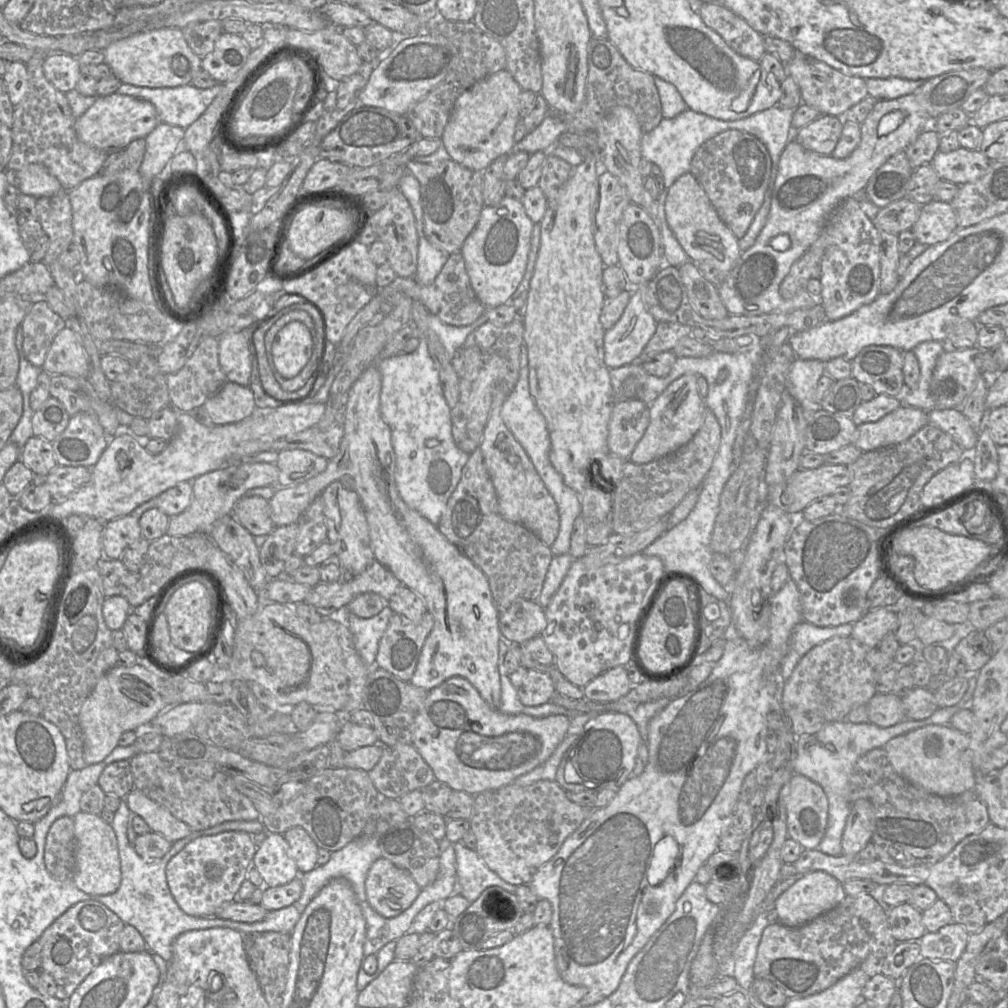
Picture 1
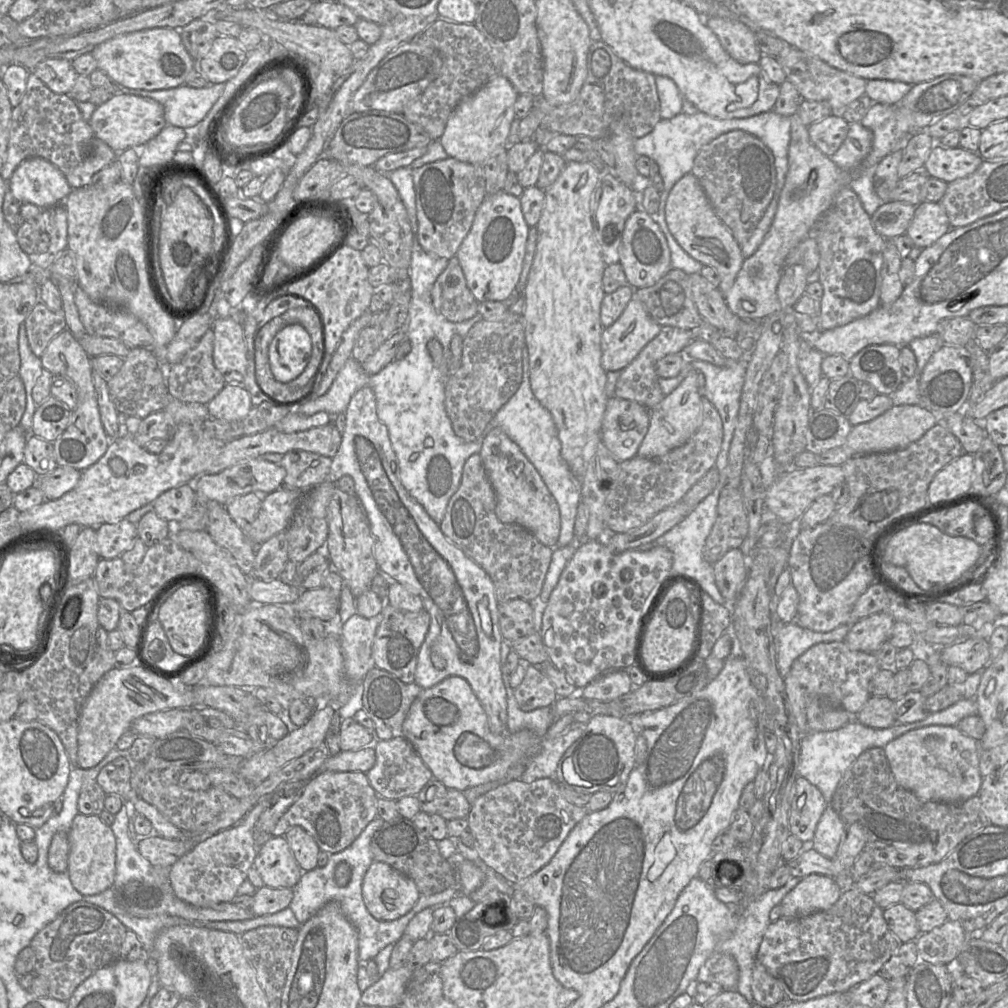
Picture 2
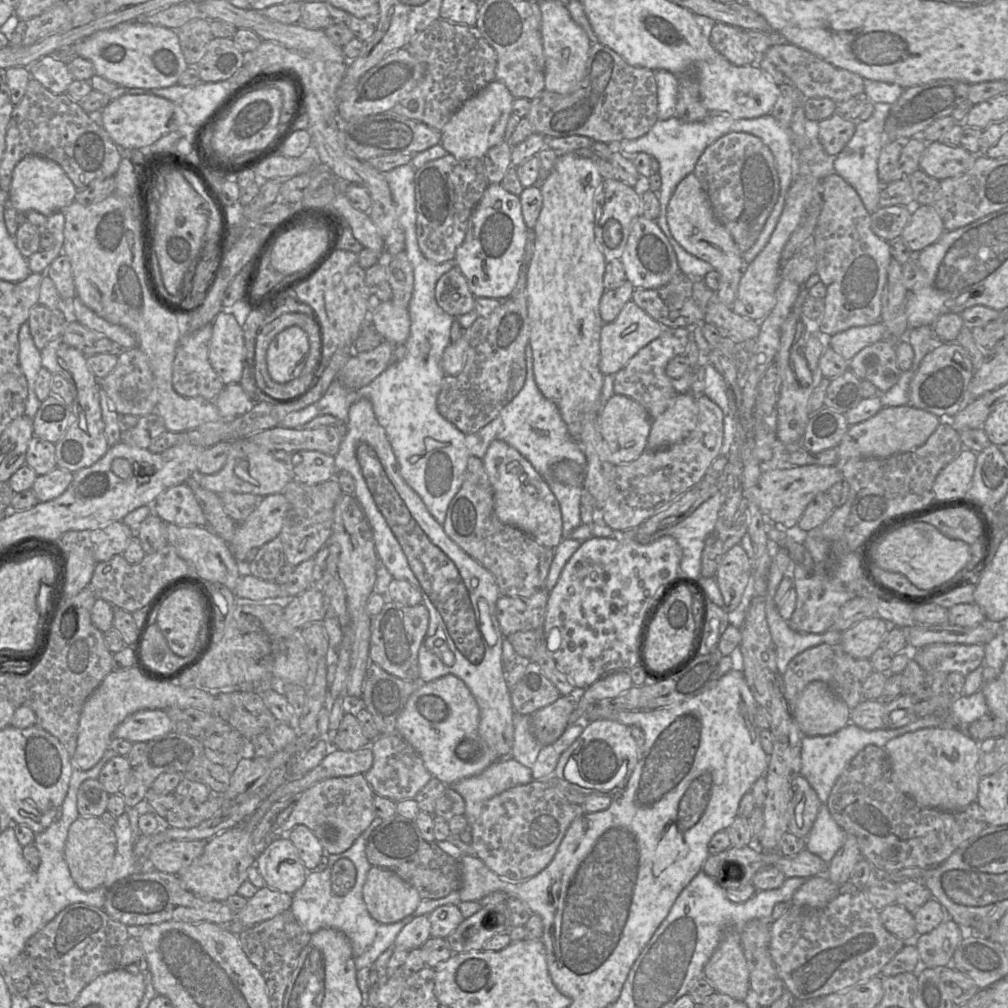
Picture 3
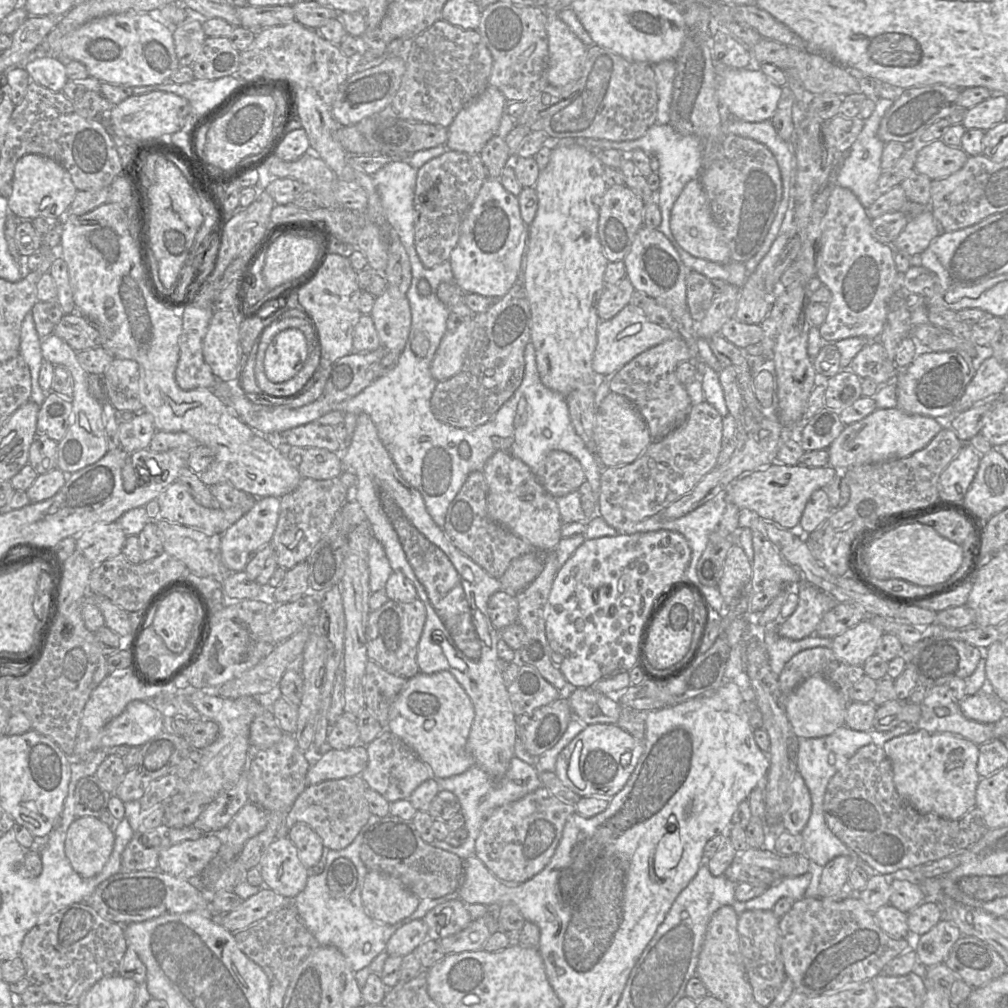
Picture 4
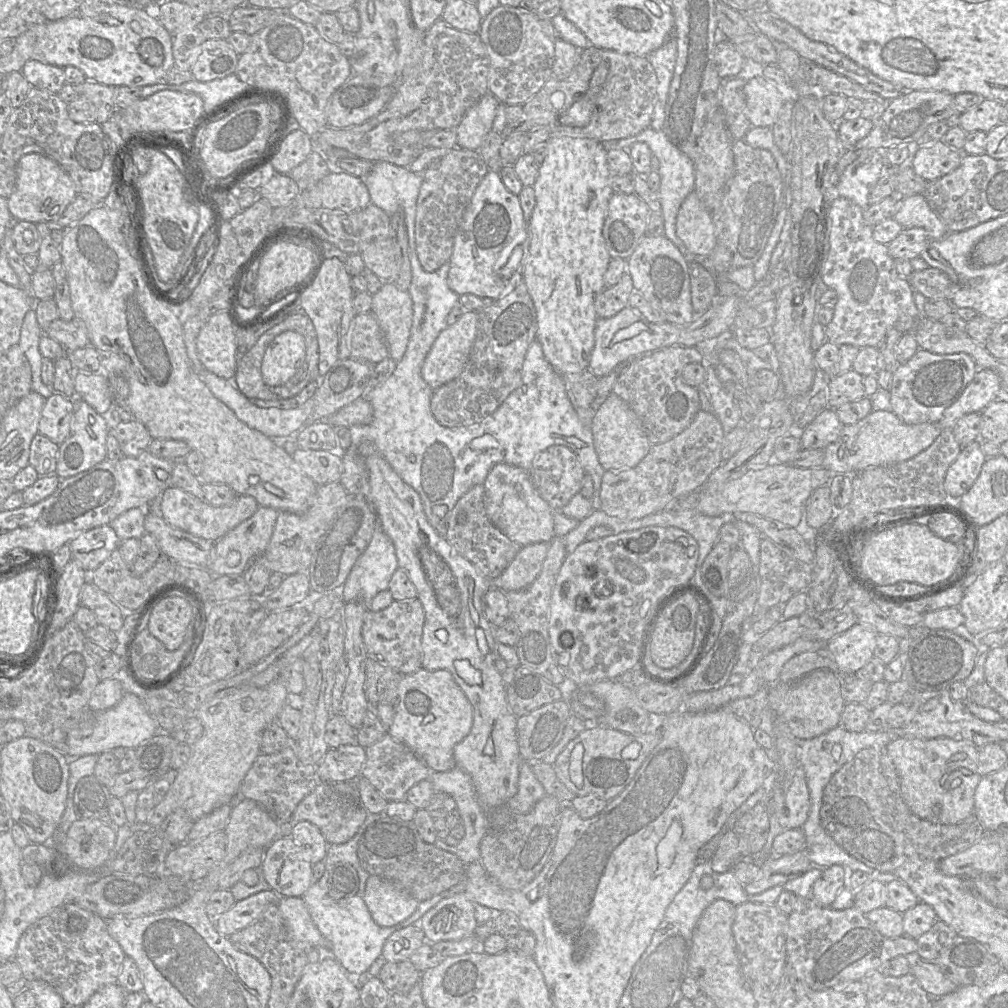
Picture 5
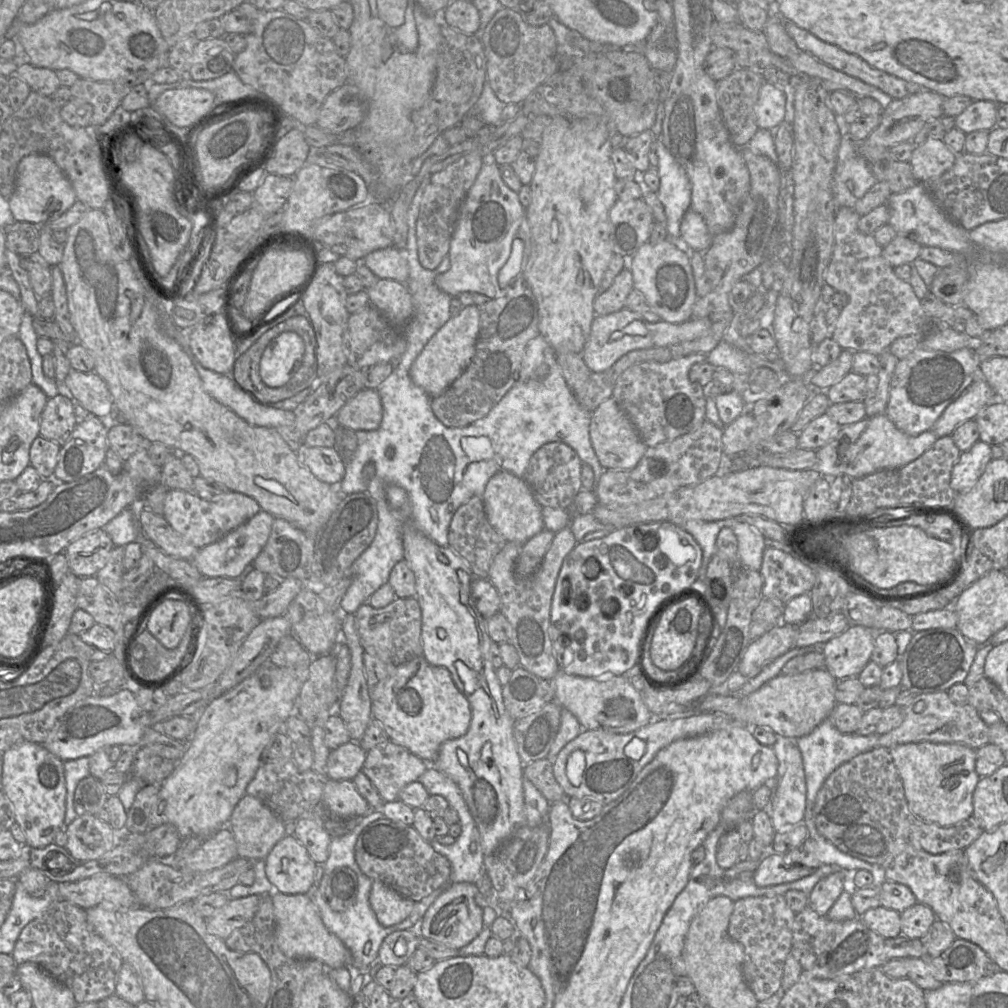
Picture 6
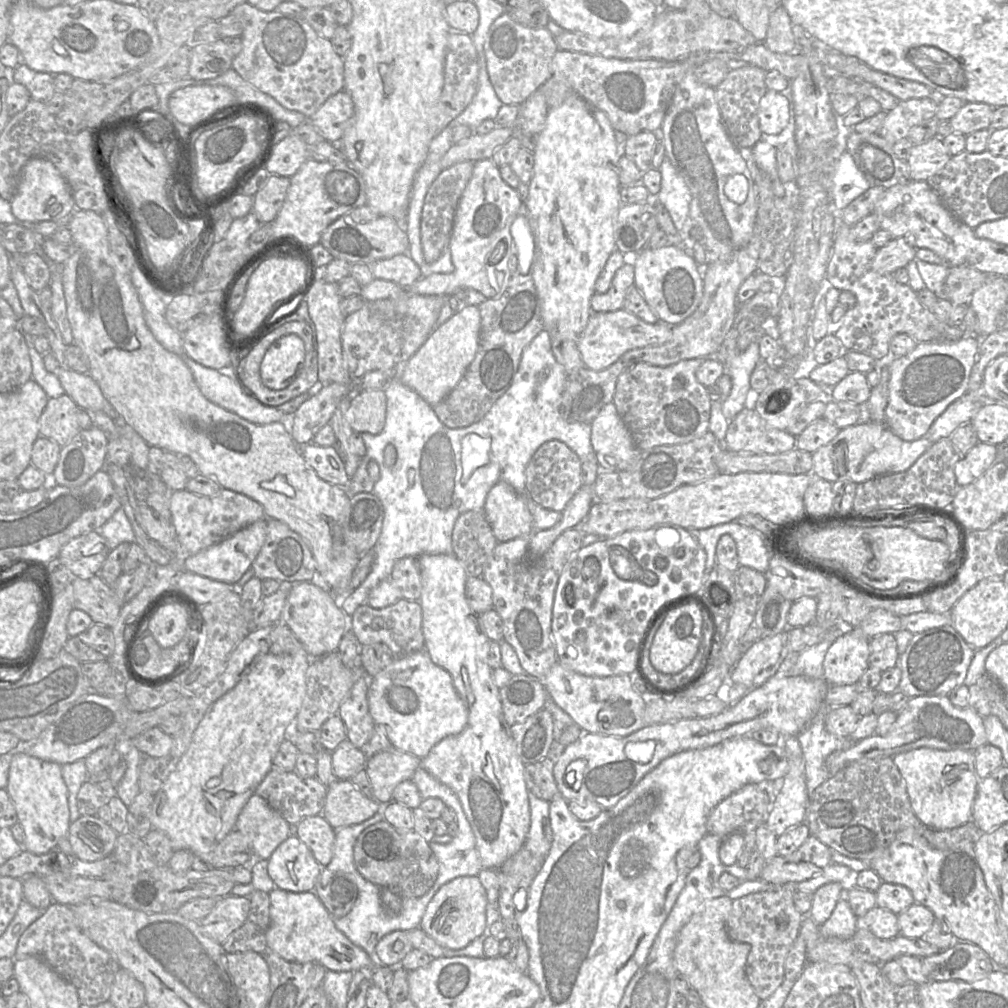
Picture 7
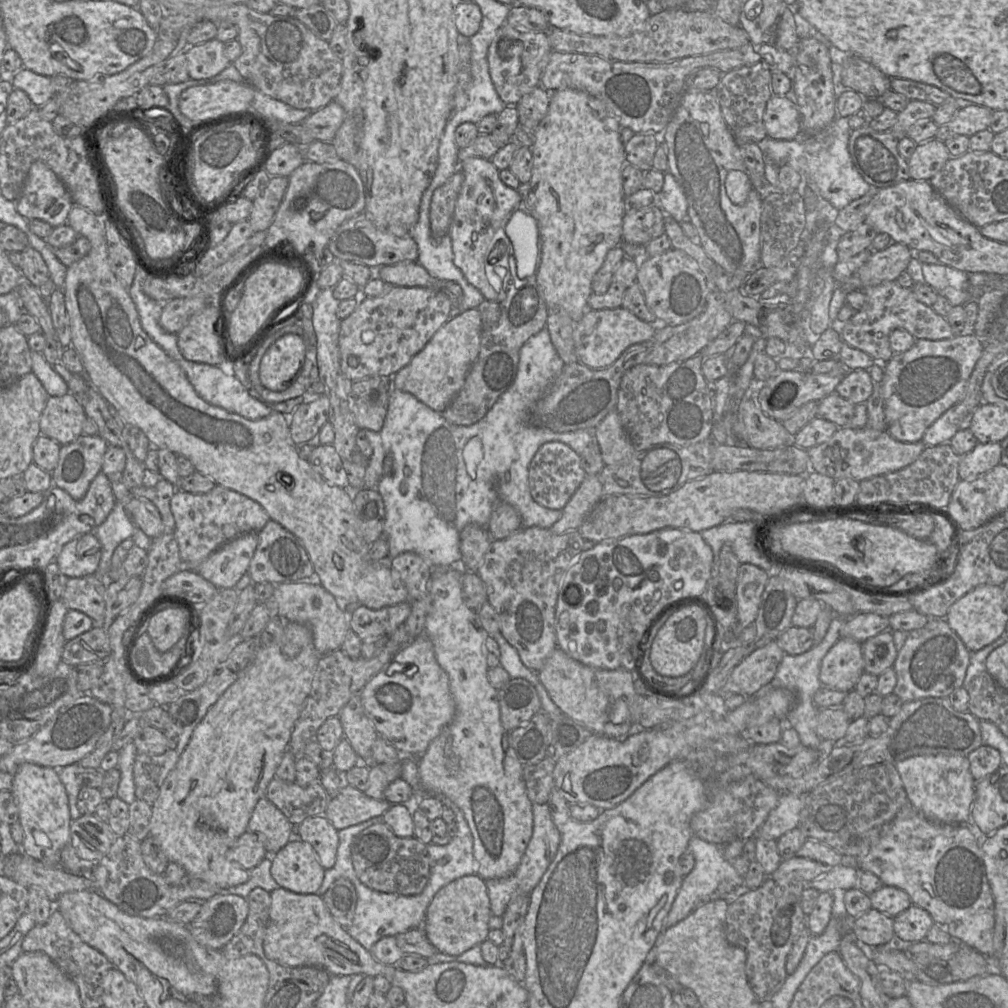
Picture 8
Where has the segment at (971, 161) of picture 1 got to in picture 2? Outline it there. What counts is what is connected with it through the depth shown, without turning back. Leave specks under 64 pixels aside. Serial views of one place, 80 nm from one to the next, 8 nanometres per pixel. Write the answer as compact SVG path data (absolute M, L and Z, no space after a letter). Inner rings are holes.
M936 143L923 170L930 177L950 183L970 176L983 161L976 152L968 151L960 146L946 148Z

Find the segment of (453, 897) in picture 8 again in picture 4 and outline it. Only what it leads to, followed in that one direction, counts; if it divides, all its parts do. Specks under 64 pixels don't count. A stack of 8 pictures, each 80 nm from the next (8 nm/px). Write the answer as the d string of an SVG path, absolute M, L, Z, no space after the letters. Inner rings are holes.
M458 898L441 903L431 909L423 918L428 927L428 938L441 940L465 929L472 921L467 905Z

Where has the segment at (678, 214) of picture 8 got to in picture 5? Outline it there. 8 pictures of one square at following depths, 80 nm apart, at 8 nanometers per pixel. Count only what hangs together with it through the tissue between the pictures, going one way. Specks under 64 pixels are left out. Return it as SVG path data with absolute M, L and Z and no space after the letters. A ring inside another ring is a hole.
M650 127L646 128L644 131L633 137L604 141L601 143L605 144L605 149L608 151L618 148L628 149L635 142L646 143L649 146L652 154L655 155L659 161L659 168L657 170L657 173L660 176L660 188L658 190L658 194L664 221L664 236L678 248L687 262L700 262L707 270L711 271L711 262L708 257L690 254L682 241L677 237L675 231L675 222L678 210L688 194L694 190L695 174L691 159L683 152L681 152L675 145L673 145L663 131L656 131Z

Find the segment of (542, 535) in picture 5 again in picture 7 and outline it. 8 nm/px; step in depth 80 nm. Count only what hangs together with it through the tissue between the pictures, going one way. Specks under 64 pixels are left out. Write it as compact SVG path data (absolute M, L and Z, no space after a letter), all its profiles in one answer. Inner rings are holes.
M499 481L488 492L484 514L498 542L531 536L534 531L525 496L505 481Z

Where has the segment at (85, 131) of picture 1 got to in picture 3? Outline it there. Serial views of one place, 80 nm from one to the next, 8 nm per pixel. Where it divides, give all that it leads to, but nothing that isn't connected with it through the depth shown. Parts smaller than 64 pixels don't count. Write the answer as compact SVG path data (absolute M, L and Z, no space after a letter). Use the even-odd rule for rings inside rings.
M125 94L111 100L102 109L101 126L111 139L123 149L140 149L152 145L162 136L178 131L175 105L168 99L149 94Z

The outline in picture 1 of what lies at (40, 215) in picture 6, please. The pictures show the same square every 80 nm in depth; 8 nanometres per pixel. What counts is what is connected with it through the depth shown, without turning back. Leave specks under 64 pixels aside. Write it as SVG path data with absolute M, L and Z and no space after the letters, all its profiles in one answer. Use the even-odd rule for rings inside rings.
M38 163L25 165L13 173L12 182L20 193L36 198L53 196L62 190L58 179L51 175L44 165Z

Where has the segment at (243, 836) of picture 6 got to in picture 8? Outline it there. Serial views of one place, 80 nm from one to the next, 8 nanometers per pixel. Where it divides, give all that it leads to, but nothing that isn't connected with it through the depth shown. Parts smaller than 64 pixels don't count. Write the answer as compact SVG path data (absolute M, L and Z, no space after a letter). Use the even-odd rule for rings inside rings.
M266 797L261 798L251 815L247 831L261 836L268 855L274 855L288 842L293 825Z

